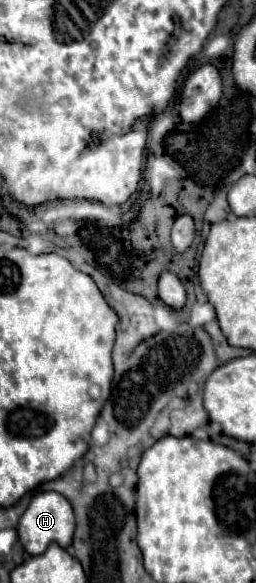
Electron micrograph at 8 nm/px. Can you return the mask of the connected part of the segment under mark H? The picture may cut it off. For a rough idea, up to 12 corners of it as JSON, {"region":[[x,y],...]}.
{"region":[[56,491],[34,495],[18,523],[30,555],[74,537],[72,505]]}

